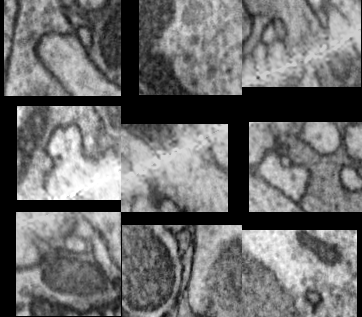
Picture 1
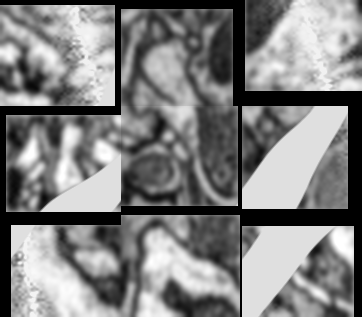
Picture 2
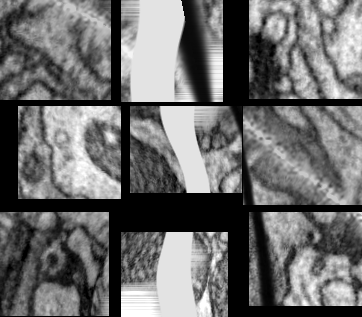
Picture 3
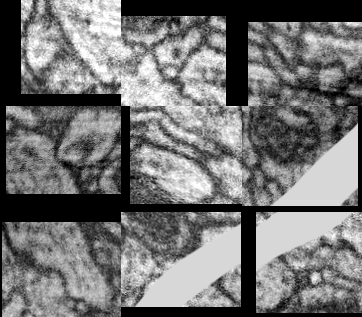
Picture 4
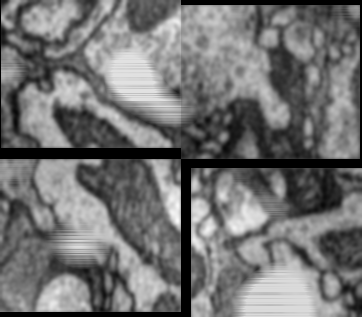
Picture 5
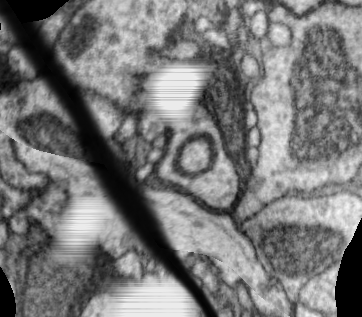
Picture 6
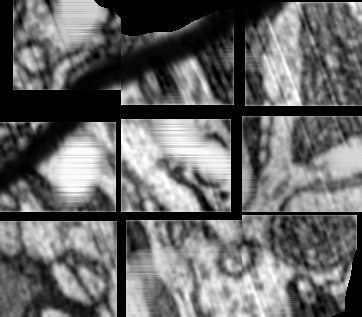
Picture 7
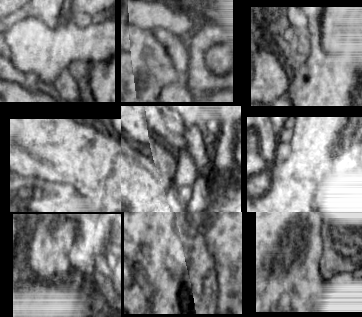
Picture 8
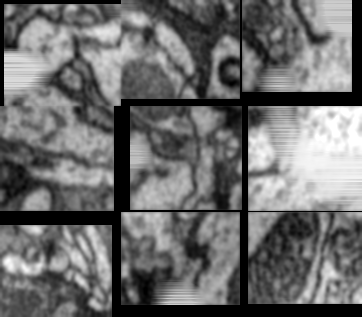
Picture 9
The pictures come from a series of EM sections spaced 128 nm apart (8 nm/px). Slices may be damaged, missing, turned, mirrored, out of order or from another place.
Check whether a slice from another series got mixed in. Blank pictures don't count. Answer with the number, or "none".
4

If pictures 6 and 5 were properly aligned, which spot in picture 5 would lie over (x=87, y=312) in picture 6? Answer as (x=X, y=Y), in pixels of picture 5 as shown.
(x=56, y=289)

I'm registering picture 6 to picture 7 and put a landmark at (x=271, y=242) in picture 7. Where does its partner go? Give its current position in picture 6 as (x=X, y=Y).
(x=258, y=256)

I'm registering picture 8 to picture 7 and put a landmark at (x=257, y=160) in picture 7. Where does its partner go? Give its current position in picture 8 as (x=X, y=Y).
(x=282, y=147)

